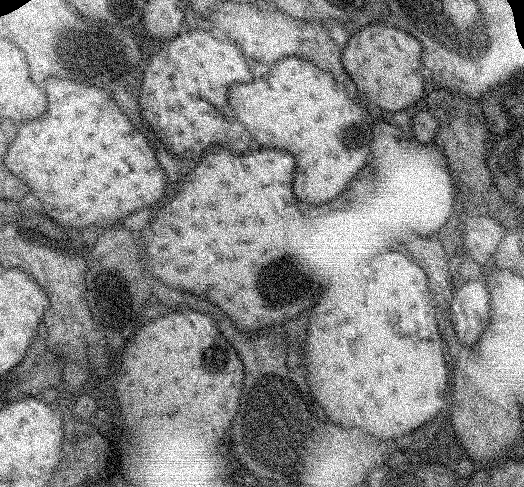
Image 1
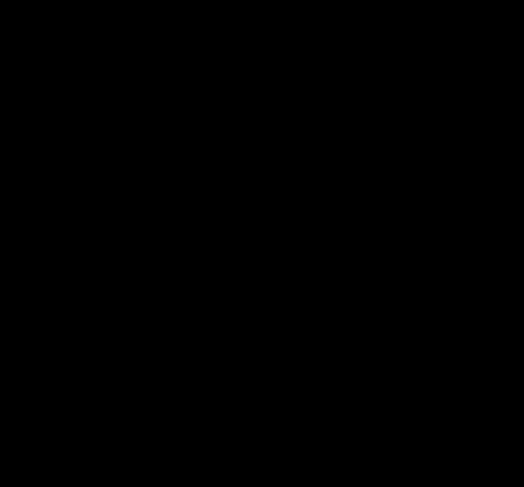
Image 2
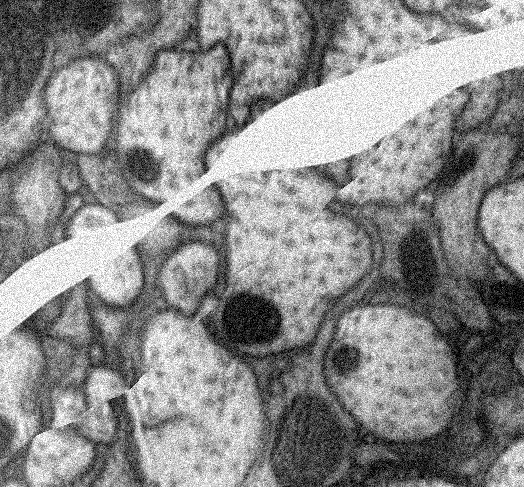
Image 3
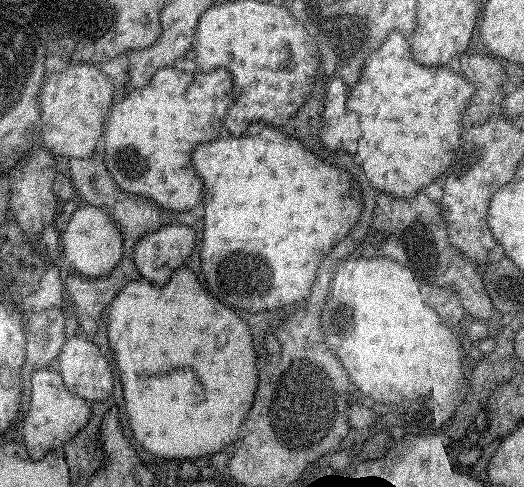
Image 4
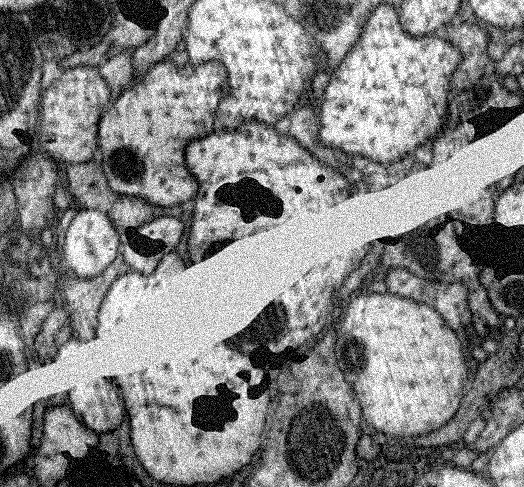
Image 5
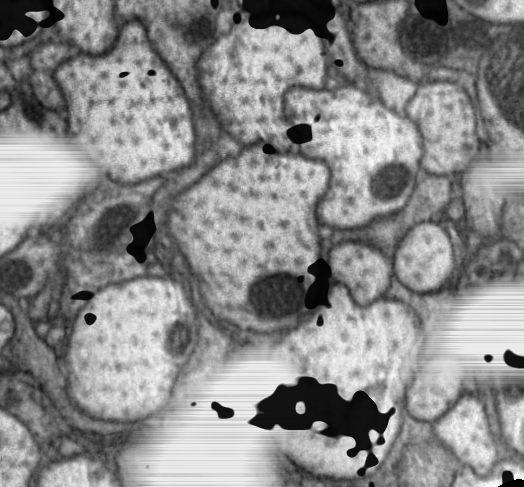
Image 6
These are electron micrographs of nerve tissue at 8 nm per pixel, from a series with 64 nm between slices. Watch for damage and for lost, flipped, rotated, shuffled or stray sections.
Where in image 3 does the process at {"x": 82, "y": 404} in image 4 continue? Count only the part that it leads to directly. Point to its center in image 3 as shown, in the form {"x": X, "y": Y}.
{"x": 57, "y": 453}

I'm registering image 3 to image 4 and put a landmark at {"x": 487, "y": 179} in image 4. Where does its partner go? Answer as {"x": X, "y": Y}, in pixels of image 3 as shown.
{"x": 477, "y": 180}

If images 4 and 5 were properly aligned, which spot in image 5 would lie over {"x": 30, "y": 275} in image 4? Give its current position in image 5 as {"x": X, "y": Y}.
{"x": 31, "y": 284}

